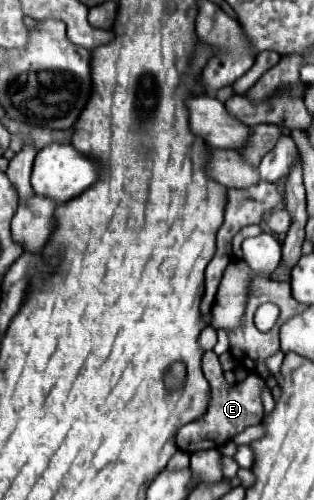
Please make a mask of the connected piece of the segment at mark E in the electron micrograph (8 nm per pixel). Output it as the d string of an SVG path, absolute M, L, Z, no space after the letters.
M207 351L203 355L203 373L209 381L209 409L203 413L203 417L195 419L193 423L187 423L177 433L177 445L185 453L195 453L203 449L215 449L231 441L237 433L251 425L259 425L263 421L263 403L261 403L261 391L265 387L265 381L257 373L249 373L241 383L229 385L223 377L221 363L213 351Z

